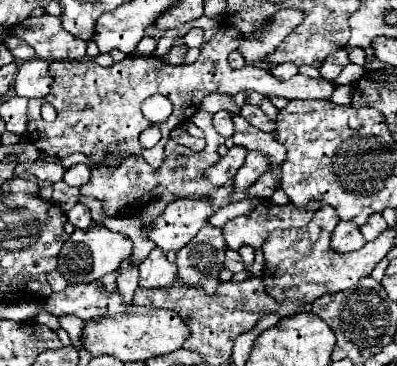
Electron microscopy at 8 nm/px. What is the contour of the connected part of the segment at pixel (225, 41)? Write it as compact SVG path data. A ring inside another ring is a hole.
M220 25L214 37L200 49L200 57L192 65L166 65L164 59L154 55L128 55L126 59L114 63L112 67L96 65L94 61L52 61L50 75L52 87L46 99L30 99L28 103L28 129L26 139L36 145L36 149L48 157L68 157L72 153L86 153L94 161L106 165L118 165L128 155L140 155L142 145L138 141L140 133L150 127L142 119L140 103L150 95L164 95L172 101L172 127L188 121L210 91L236 95L244 89L254 89L262 95L286 97L286 99L330 99L334 83L326 79L312 79L296 75L288 81L280 81L260 67L232 69L228 65L228 53L238 49L242 35L230 25ZM42 101L54 105L58 111L52 123L46 123L40 115ZM112 151L116 157L106 157Z

